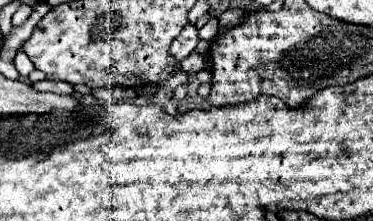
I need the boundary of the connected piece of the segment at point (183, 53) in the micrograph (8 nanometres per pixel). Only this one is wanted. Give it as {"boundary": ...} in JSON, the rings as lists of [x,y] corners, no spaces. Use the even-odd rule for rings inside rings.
{"boundary":[[[185,25],[183,31],[175,37],[175,43],[171,43],[171,55],[177,61],[183,61],[189,57],[189,53],[197,47],[199,37],[197,37],[197,27],[195,25]]]}

